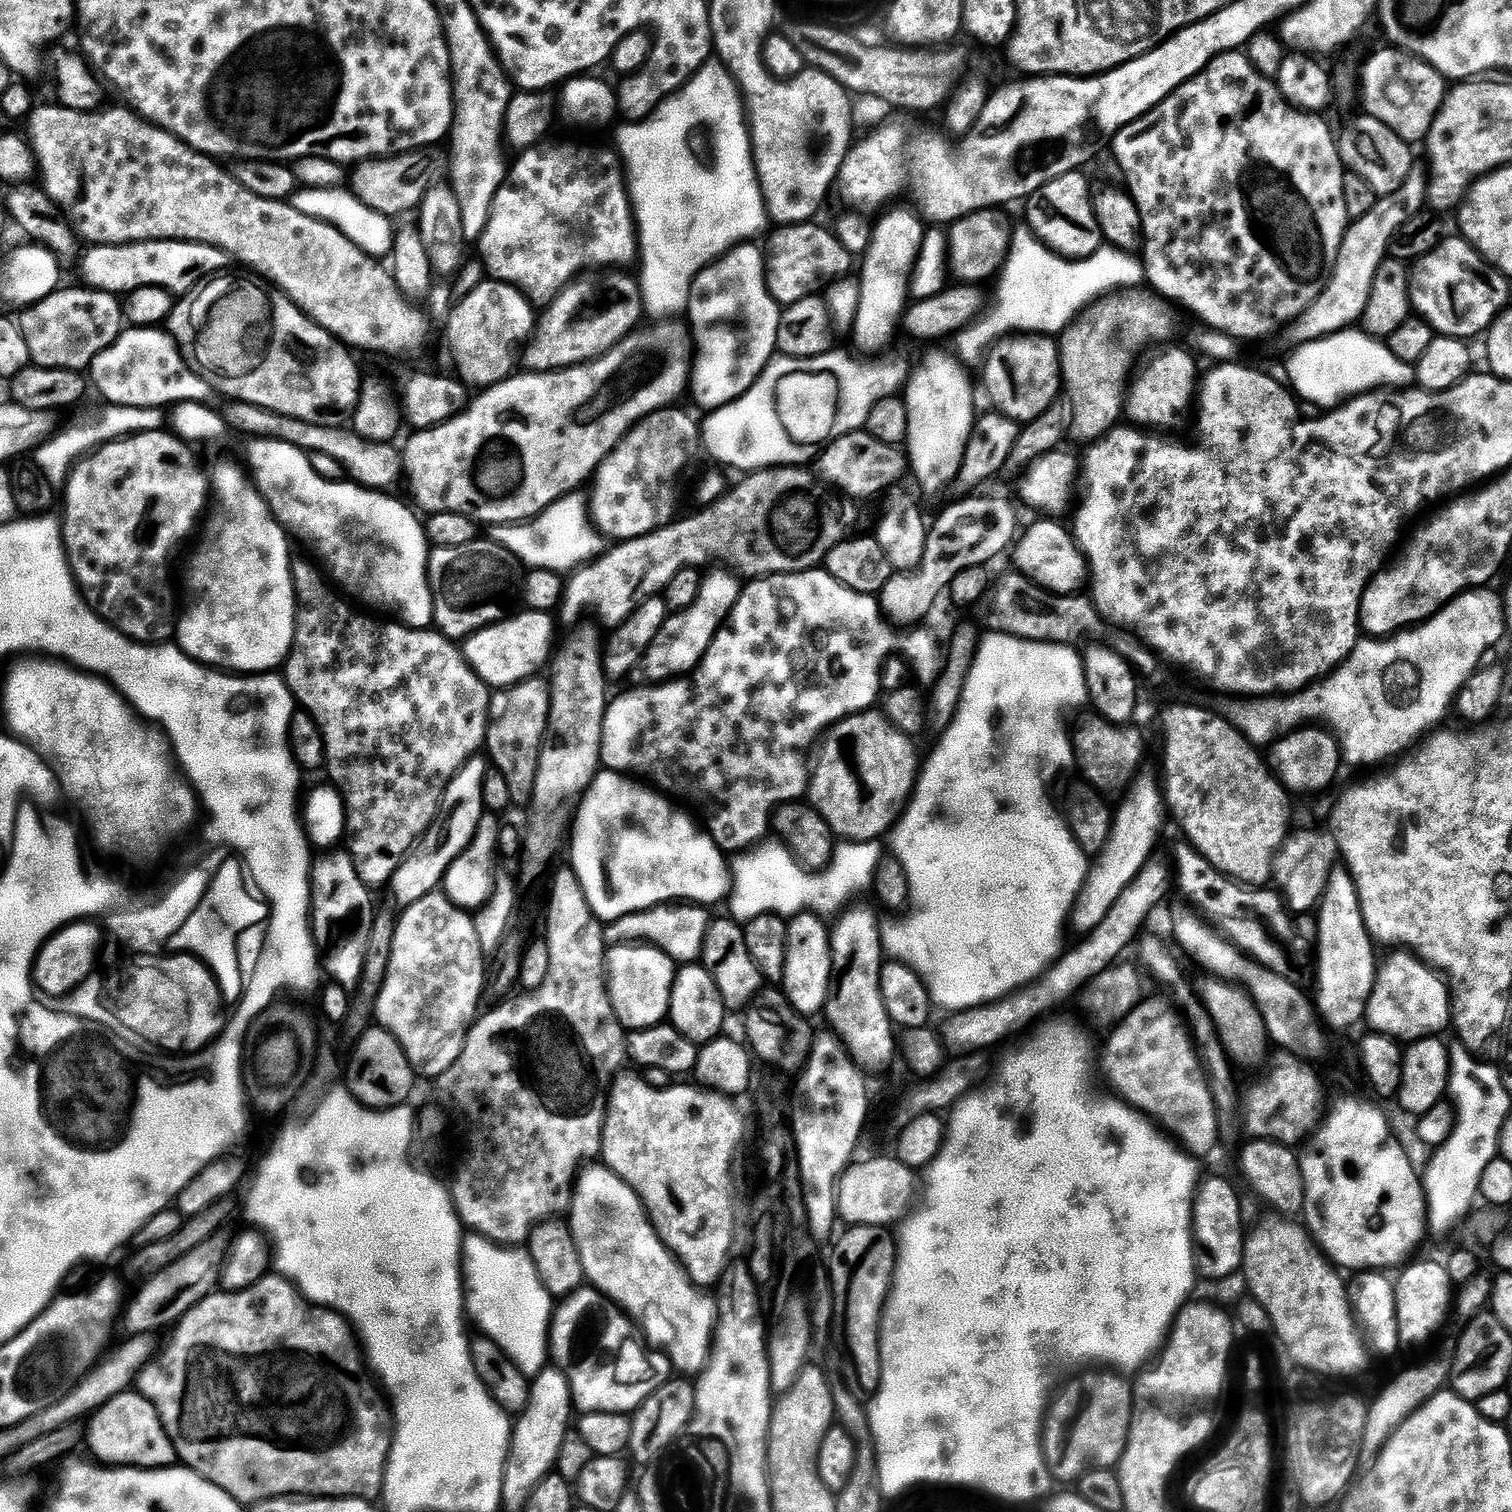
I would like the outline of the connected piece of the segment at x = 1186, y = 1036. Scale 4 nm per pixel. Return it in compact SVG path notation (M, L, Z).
M1141 999L1129 1016L1115 1025L1112 1037L1102 1052L1102 1072L1108 1075L1112 1083L1111 1091L1125 1104L1140 1109L1145 1116L1166 1129L1185 1152L1203 1158L1215 1150L1221 1143L1218 1130L1218 1118L1214 1110L1214 1098L1208 1085L1208 1073L1200 1061L1200 1054L1194 1043L1191 1031L1183 1023L1163 1024L1164 1004L1160 1000Z

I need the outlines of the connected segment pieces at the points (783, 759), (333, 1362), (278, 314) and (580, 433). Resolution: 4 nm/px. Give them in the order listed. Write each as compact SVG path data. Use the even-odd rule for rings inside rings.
M813 570L810 572L781 572L763 578L753 579L743 585L734 610L728 615L724 627L718 630L714 642L700 659L694 674L674 680L652 682L648 688L636 688L633 692L624 692L616 701L614 699L605 710L600 763L605 769L623 772L633 778L643 778L649 785L655 786L661 793L675 798L677 801L689 800L700 807L704 815L703 827L712 841L725 854L739 854L763 841L769 835L772 813L782 804L799 801L807 793L810 779L810 756L808 751L817 747L818 741L831 729L848 716L858 712L869 711L872 704L881 695L880 670L885 660L893 655L897 633L880 610L880 602L876 596L867 596L861 592L850 590L850 586L842 586L838 578L829 572Z
M279 1274L263 1276L257 1284L243 1288L241 1292L217 1290L192 1307L175 1325L176 1333L168 1349L164 1348L150 1360L138 1377L138 1391L152 1403L154 1410L158 1410L158 1418L162 1418L166 1434L170 1442L174 1442L179 1463L206 1478L214 1486L226 1490L226 1494L233 1496L242 1506L255 1506L265 1500L292 1497L375 1501L384 1491L388 1455L392 1452L394 1413L366 1363L357 1333L344 1318L339 1312L309 1302L305 1296L300 1295L299 1288L291 1280Z
M217 274L207 281L203 286L187 293L183 298L177 299L172 305L172 313L168 315L166 321L166 331L176 345L180 348L180 354L185 362L206 381L209 389L218 391L228 400L241 400L254 406L262 406L271 412L286 414L290 418L298 418L302 422L311 424L335 424L343 425L349 419L350 414L355 412L360 398L362 383L362 373L356 365L356 360L352 357L353 349L349 345L339 343L336 337L330 335L325 328L318 326L318 322L311 320L301 308L293 302L284 292L275 293L276 300L263 288L263 283L255 284L252 280L243 280L240 276L224 276Z
M669 318L653 323L653 328L647 326L641 327L639 330L627 336L621 344L615 344L611 350L604 356L597 356L596 359L588 364L579 364L573 368L563 368L557 372L530 372L525 371L524 376L513 374L500 384L493 384L491 388L483 389L469 403L465 411L461 411L459 415L452 419L437 425L434 428L426 428L417 431L416 436L412 436L408 440L408 445L403 445L402 459L404 462L403 475L408 480L408 488L412 491L412 496L416 499L415 507L417 509L425 508L425 513L433 512L453 512L454 514L462 514L469 516L470 519L479 522L481 525L499 526L502 524L518 524L527 522L539 516L551 506L555 500L559 500L562 496L573 495L580 487L587 485L589 481L596 475L602 461L611 454L611 452L620 445L620 441L624 439L624 435L629 432L639 420L646 419L650 414L661 412L663 408L671 408L677 403L676 400L680 395L685 395L686 389L690 384L692 375L693 357L690 355L689 349L693 347L694 341L689 325L680 318ZM644 352L649 352L654 359L660 363L660 372L644 372Z

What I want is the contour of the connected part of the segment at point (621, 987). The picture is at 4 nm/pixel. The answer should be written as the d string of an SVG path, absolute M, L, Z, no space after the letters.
M628 942L609 947L608 993L616 1017L625 1029L653 1028L656 1024L665 1023L677 971L677 961L670 959L660 948L633 946Z

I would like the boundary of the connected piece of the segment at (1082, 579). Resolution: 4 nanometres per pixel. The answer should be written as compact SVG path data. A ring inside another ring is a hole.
M1040 518L1037 524L1030 525L1025 532L1023 529L1022 535L1015 541L1015 552L1015 571L1040 588L1045 588L1047 592L1053 592L1055 596L1079 593L1083 589L1080 587L1089 583L1088 561L1076 544L1075 535L1069 529L1067 532L1055 519Z

